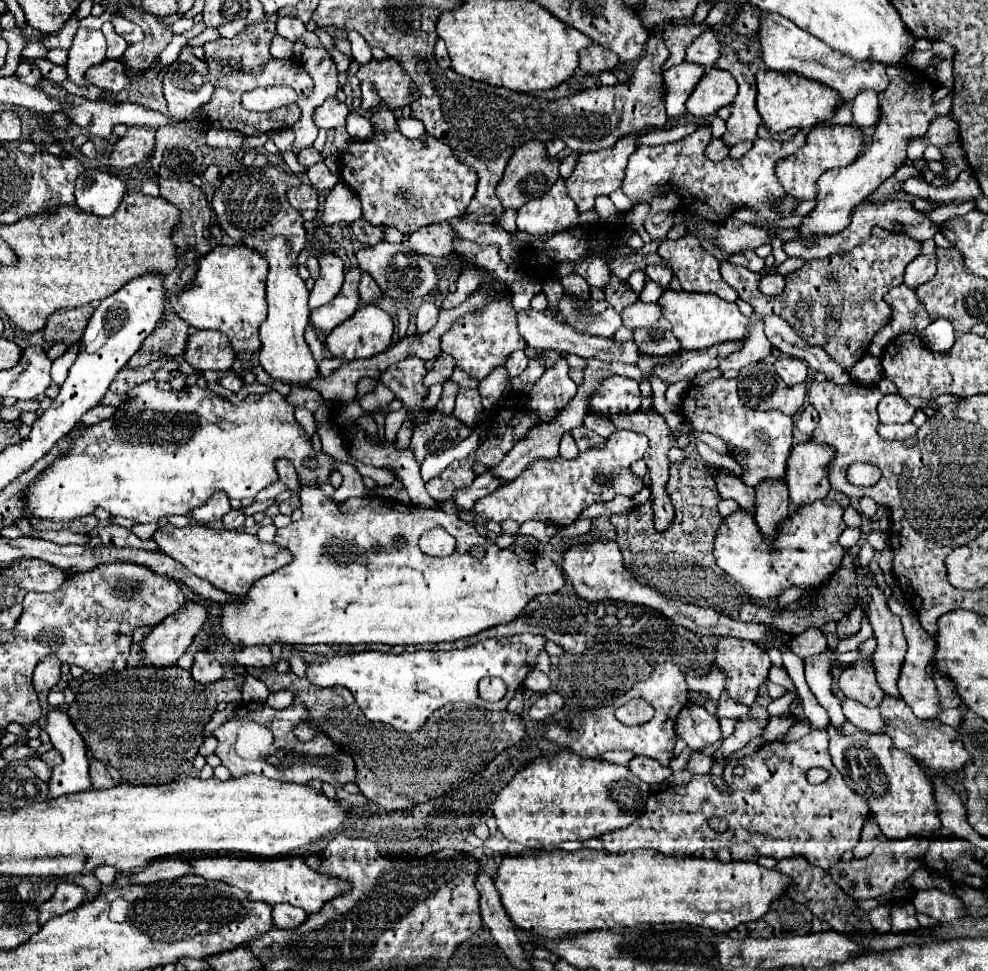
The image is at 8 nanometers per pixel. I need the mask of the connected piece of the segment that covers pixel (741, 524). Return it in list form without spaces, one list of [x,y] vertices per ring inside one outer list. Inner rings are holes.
[[[830,498],[800,506],[780,524],[772,542],[768,542],[762,536],[754,514],[738,510],[726,516],[718,528],[718,534],[714,538],[716,564],[738,584],[742,584],[744,592],[752,600],[770,602],[776,600],[786,588],[796,586],[812,606],[816,604],[816,590],[820,590],[832,578],[844,558],[844,548],[838,544],[838,536],[846,528],[842,514],[844,508]]]

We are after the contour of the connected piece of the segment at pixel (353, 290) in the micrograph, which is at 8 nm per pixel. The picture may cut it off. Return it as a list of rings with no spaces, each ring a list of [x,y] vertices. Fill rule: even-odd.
[[[350,268],[346,272],[344,286],[338,292],[338,296],[332,302],[328,302],[326,306],[322,306],[310,314],[310,322],[314,324],[316,330],[324,330],[328,334],[360,308],[358,282],[360,282],[360,270]]]

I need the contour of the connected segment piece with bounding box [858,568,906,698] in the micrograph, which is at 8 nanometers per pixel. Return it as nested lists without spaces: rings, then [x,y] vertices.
[[[858,568],[858,594],[866,600],[868,606],[868,620],[874,628],[874,636],[876,636],[877,648],[874,652],[874,664],[876,664],[876,679],[880,688],[884,690],[884,694],[888,696],[900,696],[896,682],[898,682],[898,674],[904,662],[904,654],[906,654],[906,638],[902,634],[902,624],[900,618],[890,612],[890,608],[886,606],[886,598],[884,594],[872,584],[870,578],[862,578],[862,572]]]

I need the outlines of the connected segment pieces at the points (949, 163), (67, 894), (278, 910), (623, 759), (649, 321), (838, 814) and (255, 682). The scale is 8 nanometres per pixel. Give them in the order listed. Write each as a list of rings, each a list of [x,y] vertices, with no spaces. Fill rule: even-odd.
[[[960,142],[944,148],[942,154],[944,154],[944,158],[946,158],[946,178],[948,178],[950,182],[956,182],[956,178],[958,178],[958,174],[960,174],[962,170],[970,170],[970,166],[968,166],[968,162],[966,162],[966,156],[964,156],[964,152],[962,152]]]
[[[60,880],[58,886],[56,886],[56,892],[54,896],[40,904],[38,906],[38,922],[40,924],[46,924],[48,920],[56,918],[56,916],[62,916],[74,908],[78,908],[86,898],[86,890],[82,886],[76,886],[74,882],[66,882],[66,880]]]
[[[286,904],[274,906],[272,916],[274,916],[276,928],[282,928],[282,930],[292,930],[292,928],[300,926],[302,922],[306,922],[306,918],[308,918],[308,914],[304,910],[298,910],[296,906],[286,906]]]
[[[624,750],[624,752],[606,752],[600,758],[608,760],[608,762],[614,762],[614,764],[624,764],[626,766],[634,758],[634,754],[630,754],[630,750]]]
[[[638,300],[636,304],[622,310],[620,316],[622,316],[622,326],[634,330],[640,326],[652,326],[662,316],[662,308],[660,304],[644,304]]]
[[[814,728],[810,734],[806,734],[804,738],[796,740],[796,742],[768,742],[756,754],[728,762],[724,768],[722,780],[726,786],[718,788],[718,786],[714,786],[714,782],[708,774],[706,776],[694,776],[684,786],[674,786],[674,788],[666,788],[662,792],[650,794],[650,798],[646,802],[646,812],[644,812],[646,820],[632,822],[630,826],[626,826],[626,830],[616,830],[616,832],[604,834],[602,840],[608,842],[606,850],[624,854],[624,852],[638,848],[640,840],[646,840],[646,842],[650,842],[650,840],[662,842],[662,838],[670,838],[670,840],[678,840],[678,838],[722,840],[726,836],[732,836],[738,842],[752,842],[762,856],[772,856],[776,860],[802,856],[802,858],[808,858],[812,866],[828,870],[840,860],[840,856],[846,850],[856,846],[856,842],[860,840],[864,820],[870,816],[868,802],[864,798],[860,798],[856,792],[852,792],[846,786],[842,774],[834,768],[830,752],[828,752],[828,732],[826,730]],[[734,764],[742,764],[746,768],[744,778],[736,778],[732,774]],[[814,766],[820,766],[820,768],[830,772],[830,778],[820,786],[812,786],[806,780],[806,770],[814,768]],[[710,818],[724,818],[728,824],[726,832],[714,832],[708,824]]]
[[[248,676],[244,680],[244,686],[242,686],[242,698],[244,698],[244,702],[250,702],[250,700],[252,702],[266,702],[268,694],[270,694],[268,688],[258,678]]]

